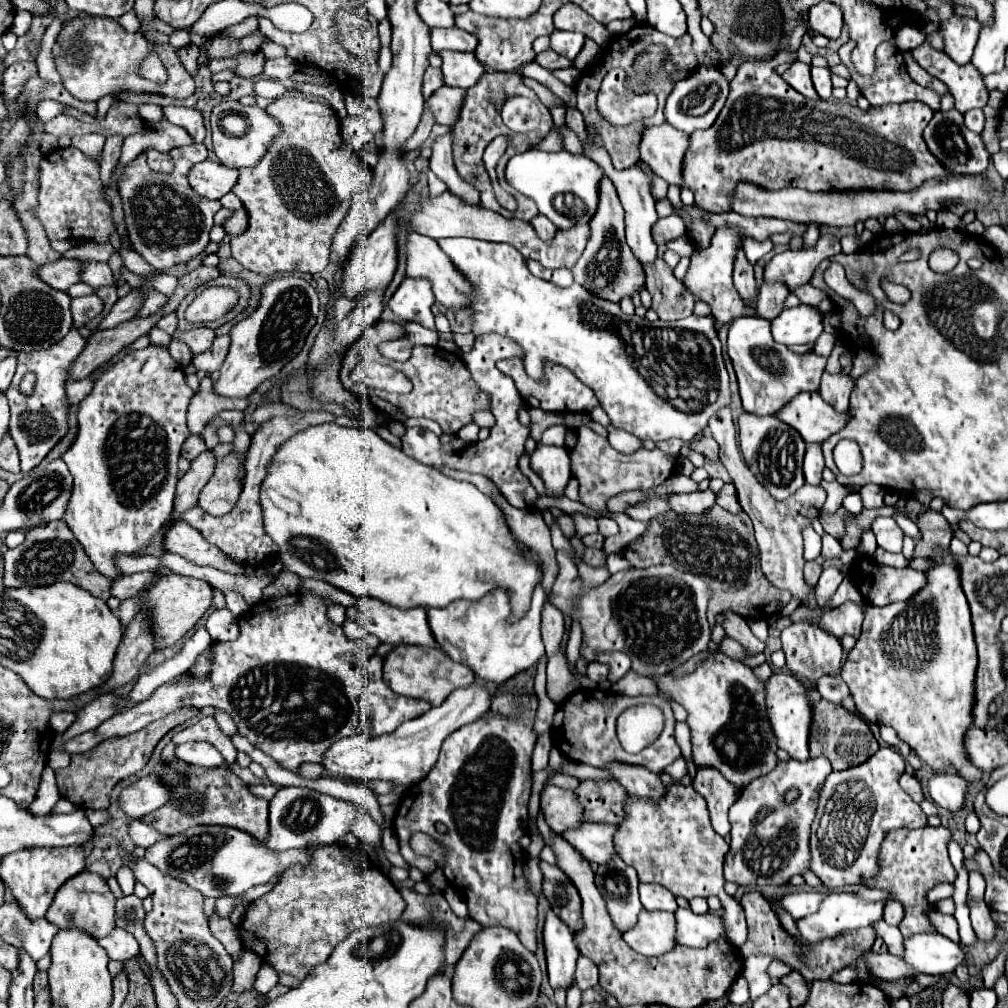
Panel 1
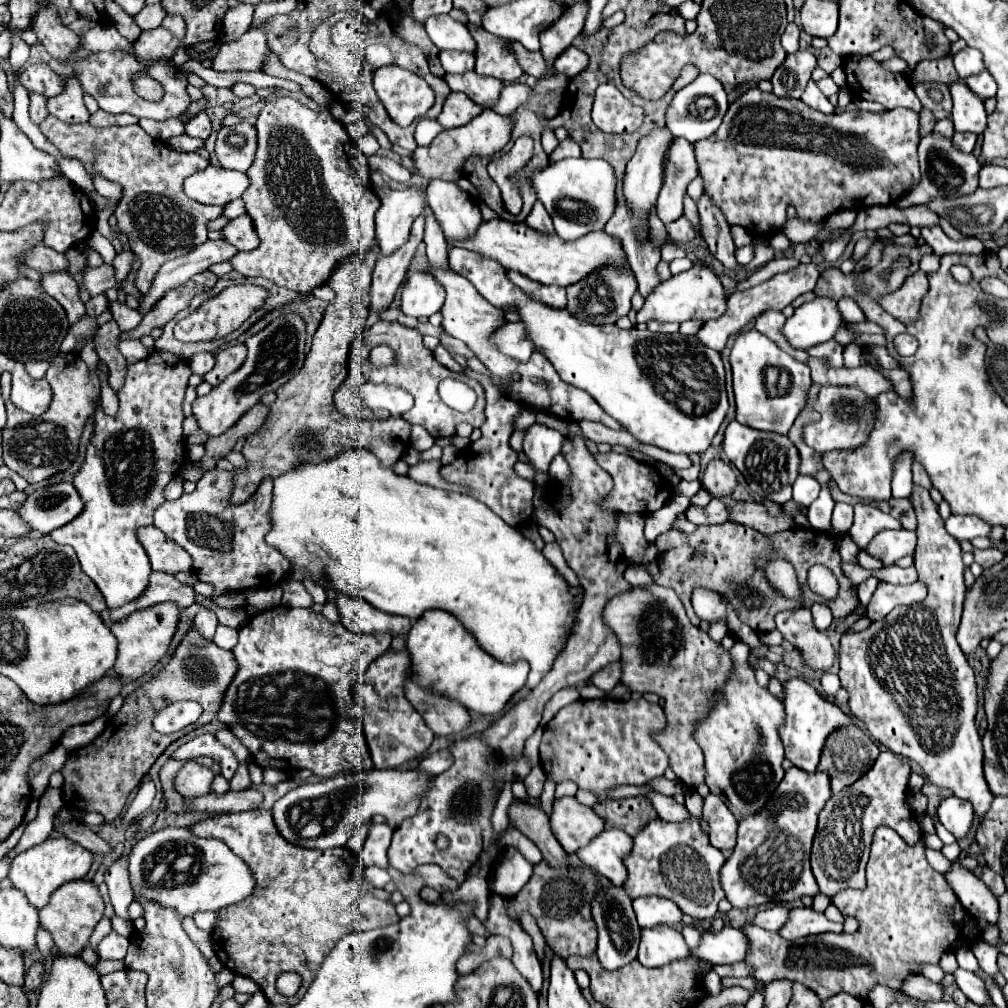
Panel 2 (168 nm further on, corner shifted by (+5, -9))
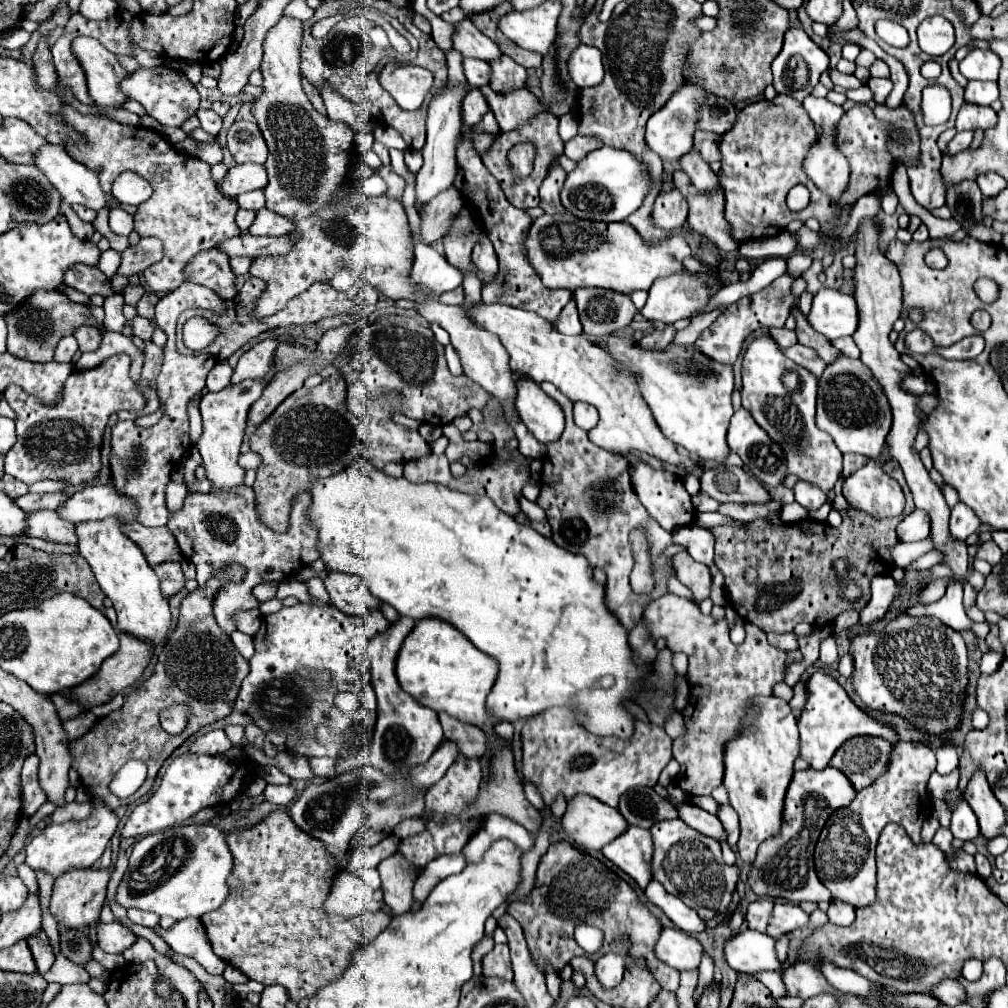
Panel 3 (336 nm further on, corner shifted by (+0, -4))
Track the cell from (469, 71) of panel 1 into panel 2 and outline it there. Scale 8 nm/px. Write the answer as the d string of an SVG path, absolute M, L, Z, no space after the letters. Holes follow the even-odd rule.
M474 70L464 74L446 74L444 80L450 86L450 90L464 92L470 100L474 100L484 108L492 108L500 96L500 90L504 88L500 80L480 76Z

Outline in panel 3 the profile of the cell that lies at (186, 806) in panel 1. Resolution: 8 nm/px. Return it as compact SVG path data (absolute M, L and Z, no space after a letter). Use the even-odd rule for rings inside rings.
M275 811L259 825L229 837L229 849L233 855L233 871L229 877L227 901L217 911L201 917L211 947L217 957L241 969L249 979L263 985L283 985L295 1003L311 997L325 983L337 979L349 965L353 947L369 943L369 939L389 927L391 917L381 911L379 915L359 915L353 919L327 917L323 913L323 901L327 899L335 877L333 857L325 851L323 843L295 827L293 819L283 811Z

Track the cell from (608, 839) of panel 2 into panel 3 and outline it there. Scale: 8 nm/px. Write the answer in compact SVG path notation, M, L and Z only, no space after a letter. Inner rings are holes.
M629 827L621 837L605 845L601 851L609 861L631 875L641 889L649 885L653 855L653 839L649 835L649 829Z

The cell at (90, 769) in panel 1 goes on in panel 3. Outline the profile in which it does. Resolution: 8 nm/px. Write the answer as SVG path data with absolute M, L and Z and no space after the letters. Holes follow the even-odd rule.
M225 567L225 571L217 575L217 579L209 579L205 587L197 587L195 591L187 593L181 603L179 623L169 635L163 651L157 655L153 675L129 695L125 695L125 703L121 709L109 713L103 719L97 719L83 737L71 741L73 767L81 775L81 785L93 797L101 797L111 809L121 807L121 799L111 793L109 783L129 759L145 761L149 767L149 777L135 795L123 801L123 805L135 803L151 789L163 761L193 733L197 733L205 725L225 719L233 711L241 681L249 673L249 661L243 659L243 655L235 649L229 635L223 633L221 627L217 627L217 621L213 619L213 595L217 593L217 587L221 587L221 583L237 583L241 575L245 575L241 567ZM179 703L185 703L189 707L191 721L181 735L169 735L159 725L159 713Z

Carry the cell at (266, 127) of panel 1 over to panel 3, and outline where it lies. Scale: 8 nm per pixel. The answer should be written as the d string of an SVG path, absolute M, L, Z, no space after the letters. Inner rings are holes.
M235 121L227 133L227 149L237 163L265 163L269 149L255 123Z

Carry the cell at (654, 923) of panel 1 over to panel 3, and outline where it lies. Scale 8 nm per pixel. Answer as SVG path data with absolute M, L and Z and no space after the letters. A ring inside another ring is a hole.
M665 927L655 945L655 953L661 961L677 971L693 971L701 963L703 947L695 937L687 935L685 931Z

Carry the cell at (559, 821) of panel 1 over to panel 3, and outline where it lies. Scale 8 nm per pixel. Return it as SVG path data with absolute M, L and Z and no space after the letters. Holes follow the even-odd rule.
M577 795L563 815L563 831L581 849L601 849L627 829L629 823L617 809L589 795Z

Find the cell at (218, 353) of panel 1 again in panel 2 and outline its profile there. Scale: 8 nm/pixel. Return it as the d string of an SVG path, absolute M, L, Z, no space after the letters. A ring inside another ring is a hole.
M236 344L236 346L228 346L222 352L216 354L216 366L204 374L204 380L212 386L220 384L230 372L234 372L236 368L240 368L240 364L246 358L246 346L244 344Z

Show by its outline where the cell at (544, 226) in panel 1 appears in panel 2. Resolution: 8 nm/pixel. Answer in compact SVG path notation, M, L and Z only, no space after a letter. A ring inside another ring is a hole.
M540 202L534 204L532 212L530 212L528 218L526 218L526 224L528 224L530 228L534 228L536 232L542 232L542 234L552 234L552 232L554 232L554 228L552 228L552 218L548 216L548 212L544 210L544 206L542 206Z

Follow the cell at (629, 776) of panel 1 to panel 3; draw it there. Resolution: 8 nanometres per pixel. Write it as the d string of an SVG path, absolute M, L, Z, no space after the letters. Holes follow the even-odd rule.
M679 805L677 809L679 809L681 819L683 819L689 827L693 827L695 831L705 833L707 837L713 837L713 839L717 839L717 841L721 841L721 839L727 841L725 829L723 829L721 821L717 819L717 815L711 815L711 813L703 811L703 809L697 807L697 805Z

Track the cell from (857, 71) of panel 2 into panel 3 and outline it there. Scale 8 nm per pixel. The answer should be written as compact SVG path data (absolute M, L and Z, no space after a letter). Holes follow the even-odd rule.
M869 79L867 85L869 85L869 89L873 91L873 101L875 101L875 103L885 103L887 95L889 95L891 89L893 89L891 79Z

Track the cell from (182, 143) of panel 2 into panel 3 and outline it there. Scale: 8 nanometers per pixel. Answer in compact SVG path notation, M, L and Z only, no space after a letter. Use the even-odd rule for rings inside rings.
M185 139L185 141L181 141L177 147L179 147L181 151L185 151L185 153L197 155L199 159L203 159L203 161L209 163L209 165L217 165L217 163L221 163L221 159L223 159L223 151L221 151L221 147L219 147L217 141L215 141L215 143L197 143L197 141L193 141L193 139Z

